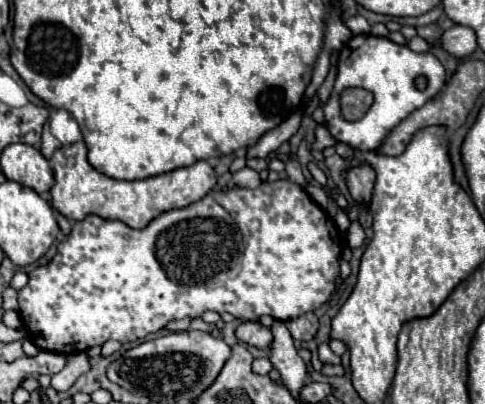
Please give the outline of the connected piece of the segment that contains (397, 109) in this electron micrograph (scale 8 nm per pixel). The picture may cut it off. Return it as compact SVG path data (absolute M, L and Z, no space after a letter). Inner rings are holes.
M355 35L341 51L337 63L337 81L331 99L325 105L325 125L337 141L343 141L359 151L377 151L387 135L415 109L423 107L439 89L445 85L445 69L433 53L415 53L407 45L397 45L387 37L377 35ZM425 77L427 87L419 91L415 79ZM347 87L361 87L373 93L373 105L357 121L347 121L341 115L339 95Z

